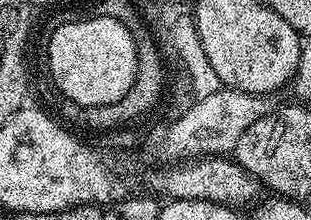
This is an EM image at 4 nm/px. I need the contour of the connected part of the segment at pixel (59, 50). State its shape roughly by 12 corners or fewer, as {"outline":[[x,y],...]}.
{"outline":[[116,18],[59,24],[46,48],[70,104],[120,102],[136,78]]}

